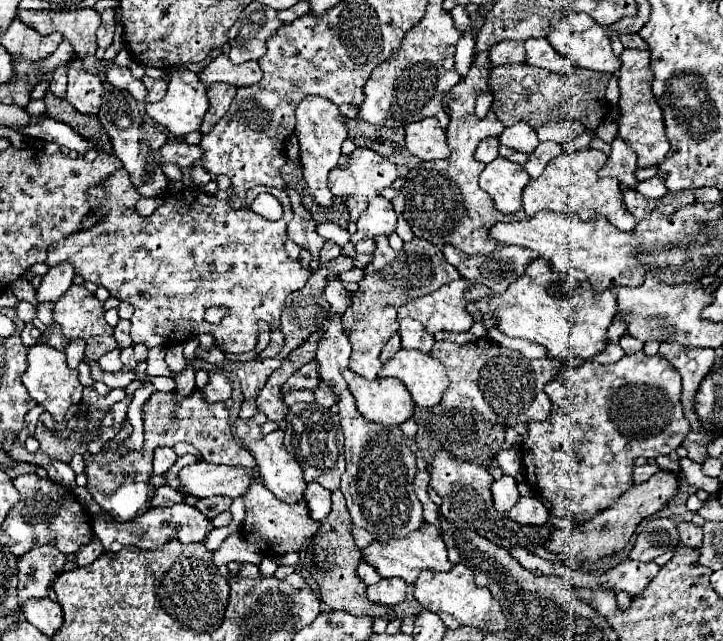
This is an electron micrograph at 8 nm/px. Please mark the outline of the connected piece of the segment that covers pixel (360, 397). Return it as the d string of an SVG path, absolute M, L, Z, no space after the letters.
M351 369L343 371L343 379L349 385L351 395L357 401L359 413L375 423L401 425L413 415L413 399L401 381L385 377L367 381Z

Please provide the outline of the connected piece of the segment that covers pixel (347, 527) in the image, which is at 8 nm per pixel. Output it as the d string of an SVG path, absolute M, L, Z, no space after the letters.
M337 489L331 493L331 513L321 521L317 543L315 543L315 555L311 557L311 577L317 583L319 599L333 611L347 611L351 615L367 615L367 617L387 617L391 615L389 607L383 607L379 603L371 603L365 597L365 585L355 575L355 569L361 561L361 551L357 549L353 537L351 537L351 517L345 507L343 493Z

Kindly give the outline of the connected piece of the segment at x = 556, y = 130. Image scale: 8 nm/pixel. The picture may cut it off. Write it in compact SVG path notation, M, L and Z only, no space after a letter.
M559 121L559 123L547 123L543 127L539 127L537 135L539 141L555 141L555 143L565 143L565 141L573 141L577 135L589 131L585 125L581 125L579 121Z

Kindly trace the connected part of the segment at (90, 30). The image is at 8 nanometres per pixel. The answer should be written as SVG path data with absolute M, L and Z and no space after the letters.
M95 9L79 11L23 11L17 17L31 25L39 35L51 35L59 31L71 45L79 59L93 57L97 51L95 31L101 25L101 15Z

